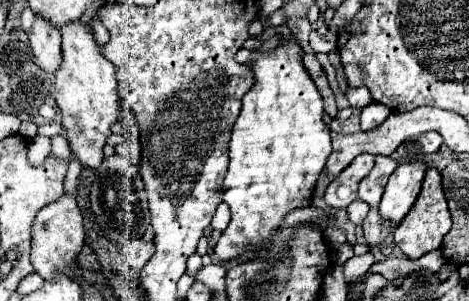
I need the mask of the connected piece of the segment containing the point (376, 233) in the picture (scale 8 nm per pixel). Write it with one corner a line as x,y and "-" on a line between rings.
373,208
367,216
367,222
363,222
363,236
369,248
381,248
385,240
385,222
379,222
377,208

